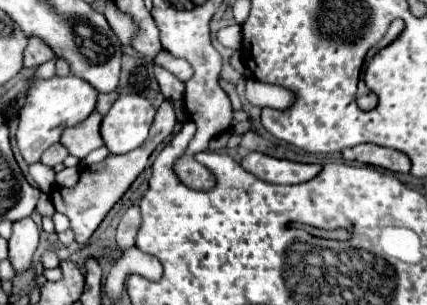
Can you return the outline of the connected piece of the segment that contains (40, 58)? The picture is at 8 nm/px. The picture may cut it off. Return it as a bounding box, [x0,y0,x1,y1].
[24,37,54,67]

